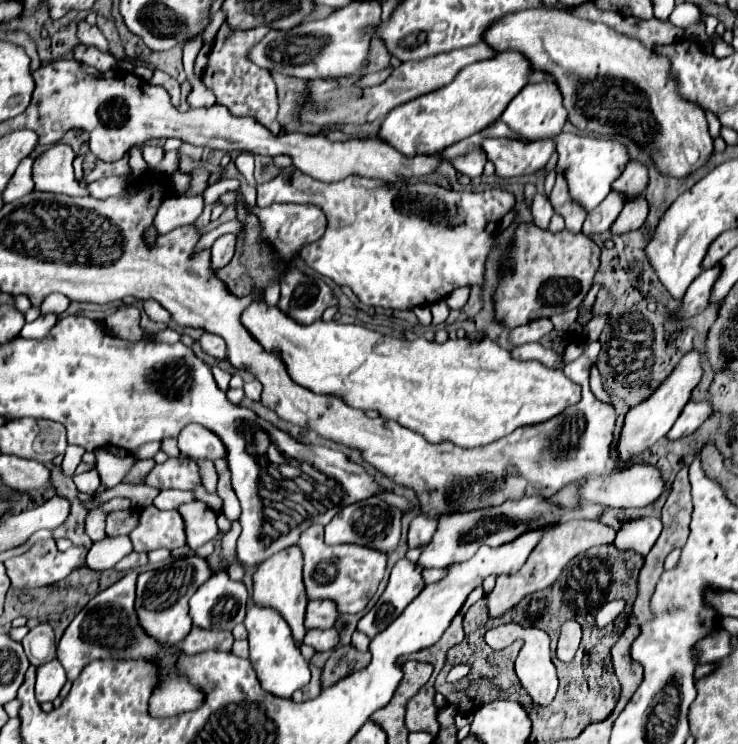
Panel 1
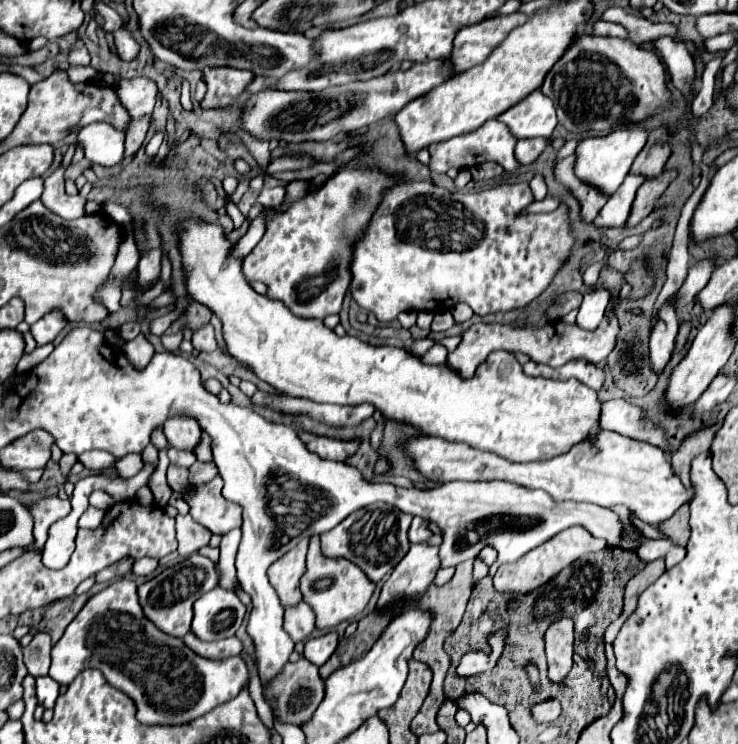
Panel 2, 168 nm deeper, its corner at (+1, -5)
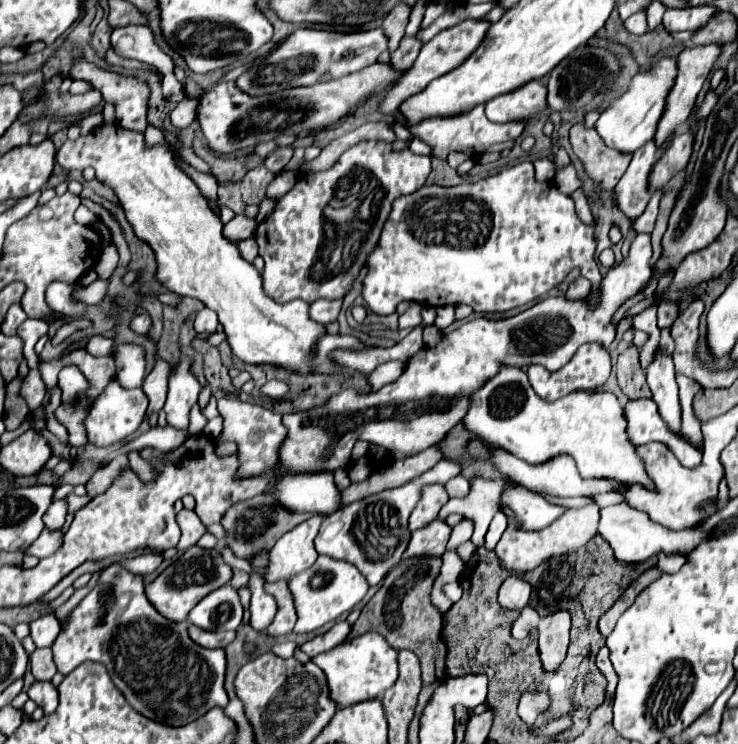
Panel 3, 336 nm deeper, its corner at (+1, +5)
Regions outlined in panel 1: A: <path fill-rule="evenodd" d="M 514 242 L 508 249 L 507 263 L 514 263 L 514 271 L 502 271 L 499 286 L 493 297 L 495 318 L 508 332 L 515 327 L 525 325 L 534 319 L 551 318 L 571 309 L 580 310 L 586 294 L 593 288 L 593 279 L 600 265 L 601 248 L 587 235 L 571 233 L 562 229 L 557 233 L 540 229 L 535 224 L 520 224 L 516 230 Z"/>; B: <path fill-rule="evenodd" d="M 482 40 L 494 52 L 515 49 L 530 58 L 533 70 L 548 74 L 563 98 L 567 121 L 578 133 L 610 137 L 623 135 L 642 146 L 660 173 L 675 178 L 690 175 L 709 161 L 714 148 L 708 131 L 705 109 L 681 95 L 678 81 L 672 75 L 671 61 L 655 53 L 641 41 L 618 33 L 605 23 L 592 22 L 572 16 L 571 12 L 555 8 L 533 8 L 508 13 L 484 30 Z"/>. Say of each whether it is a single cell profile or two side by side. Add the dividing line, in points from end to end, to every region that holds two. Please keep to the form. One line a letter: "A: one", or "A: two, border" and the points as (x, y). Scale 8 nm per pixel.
A: one
B: one

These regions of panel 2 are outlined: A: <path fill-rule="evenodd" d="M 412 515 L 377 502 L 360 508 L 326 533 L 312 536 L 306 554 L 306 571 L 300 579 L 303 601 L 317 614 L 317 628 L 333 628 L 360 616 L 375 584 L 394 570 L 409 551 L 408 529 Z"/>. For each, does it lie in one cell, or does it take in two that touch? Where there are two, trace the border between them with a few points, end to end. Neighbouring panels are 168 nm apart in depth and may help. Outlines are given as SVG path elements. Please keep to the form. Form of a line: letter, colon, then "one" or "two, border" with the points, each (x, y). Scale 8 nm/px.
A: two, border (320, 535), (320, 549), (324, 553), (329, 557), (340, 556), (352, 561), (375, 583)

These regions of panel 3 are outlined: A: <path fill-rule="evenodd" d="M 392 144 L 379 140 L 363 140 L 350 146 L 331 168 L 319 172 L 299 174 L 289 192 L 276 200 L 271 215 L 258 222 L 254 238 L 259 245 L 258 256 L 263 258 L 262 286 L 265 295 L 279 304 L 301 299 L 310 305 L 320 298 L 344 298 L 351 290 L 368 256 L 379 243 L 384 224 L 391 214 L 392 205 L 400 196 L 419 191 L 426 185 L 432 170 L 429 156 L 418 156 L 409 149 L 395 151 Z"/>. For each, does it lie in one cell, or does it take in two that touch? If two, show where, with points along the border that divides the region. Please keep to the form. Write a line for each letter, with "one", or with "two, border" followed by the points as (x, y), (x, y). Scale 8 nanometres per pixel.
A: one

